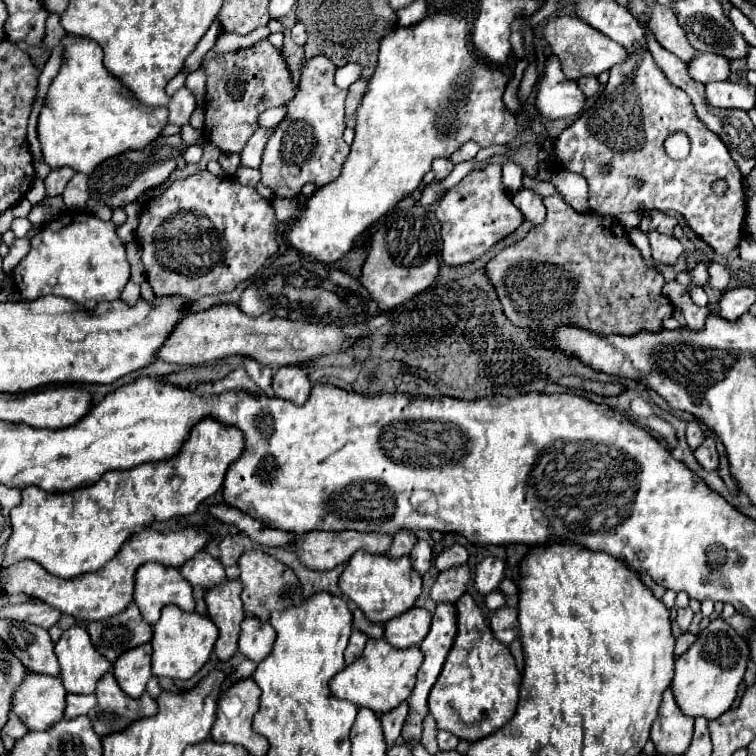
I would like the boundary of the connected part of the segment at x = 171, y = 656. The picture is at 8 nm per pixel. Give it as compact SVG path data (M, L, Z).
M168 604L162 610L160 620L154 624L152 638L152 674L166 676L172 680L190 680L208 660L218 640L218 628L208 616L200 616L196 612L184 612L174 604Z

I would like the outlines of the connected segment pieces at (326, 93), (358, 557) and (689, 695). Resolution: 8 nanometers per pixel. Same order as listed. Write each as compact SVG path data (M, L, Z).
M310 58L302 66L302 80L298 84L298 94L286 104L288 116L276 126L276 132L268 140L262 158L262 184L270 186L276 196L296 198L302 186L316 182L324 186L340 176L342 164L350 152L350 146L342 140L344 134L344 98L346 90L334 84L336 66L328 58Z
M356 552L340 576L340 590L344 592L344 596L358 604L358 608L370 622L384 624L414 606L422 592L422 578L420 574L416 574L410 558L390 558L386 554L380 556Z
M716 618L712 620L696 638L696 642L690 646L688 652L684 652L682 656L676 658L676 672L674 672L674 678L672 678L672 692L674 692L674 698L676 698L676 704L678 708L682 710L682 714L690 716L690 718L718 718L722 716L724 712L730 710L734 698L736 698L736 692L738 692L738 684L742 682L742 676L746 672L746 662L750 660L750 648L748 648L748 642L744 636L736 634L722 618Z

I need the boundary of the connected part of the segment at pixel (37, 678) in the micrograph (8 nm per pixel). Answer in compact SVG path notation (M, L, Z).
M30 672L14 694L12 710L28 730L48 730L64 718L66 690L58 676Z

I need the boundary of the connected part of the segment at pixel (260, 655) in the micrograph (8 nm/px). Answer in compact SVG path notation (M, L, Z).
M246 616L240 632L240 652L252 660L262 662L274 646L274 628L270 622L260 622L258 618Z

